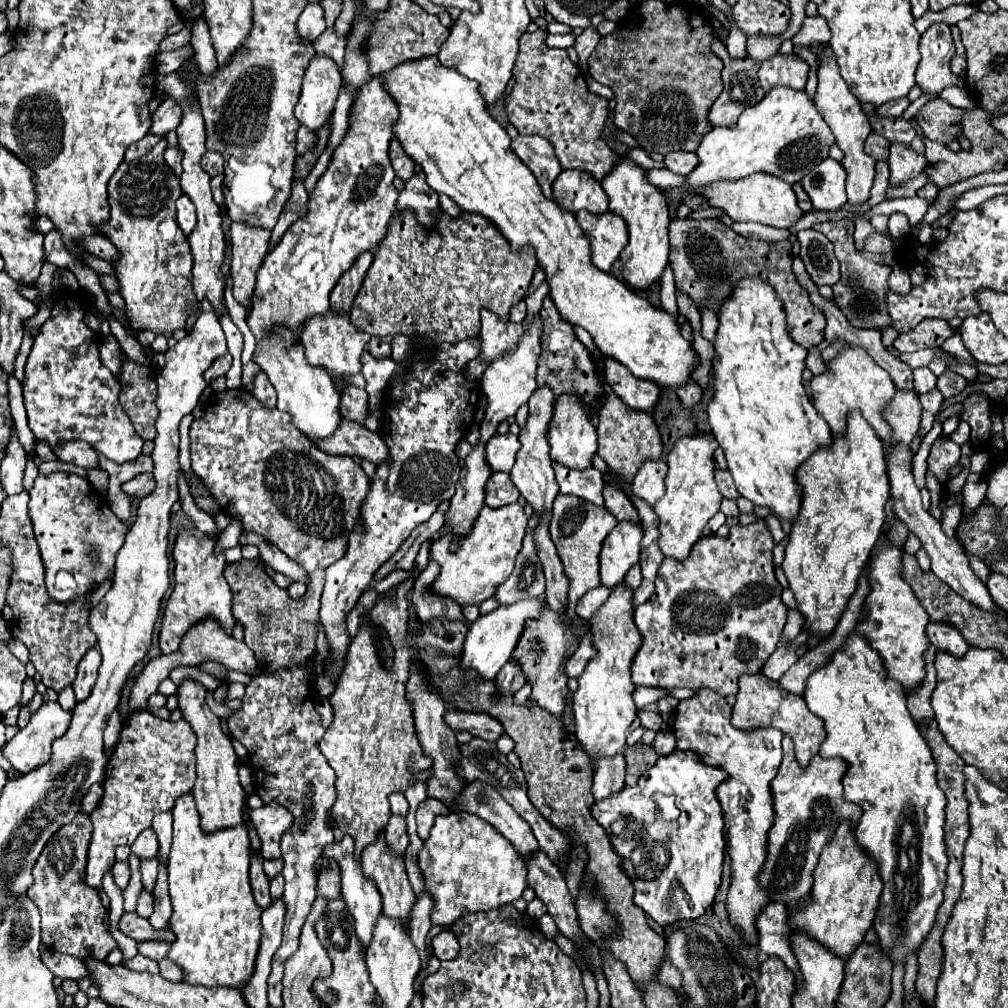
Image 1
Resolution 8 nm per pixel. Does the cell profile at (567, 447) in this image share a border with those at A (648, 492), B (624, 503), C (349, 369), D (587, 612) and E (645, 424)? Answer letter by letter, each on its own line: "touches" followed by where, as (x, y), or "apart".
A: apart
B: apart
C: apart
D: apart
E: touches (596, 441)

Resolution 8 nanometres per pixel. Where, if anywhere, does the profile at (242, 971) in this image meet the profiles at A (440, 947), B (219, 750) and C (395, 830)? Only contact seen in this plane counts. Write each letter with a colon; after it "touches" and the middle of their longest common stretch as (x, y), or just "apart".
A: apart
B: touches (199, 819)
C: apart

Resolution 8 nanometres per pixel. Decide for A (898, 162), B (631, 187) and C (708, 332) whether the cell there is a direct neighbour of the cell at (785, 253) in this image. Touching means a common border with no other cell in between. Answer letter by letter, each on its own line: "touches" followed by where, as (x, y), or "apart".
A: apart
B: touches (668, 241)
C: touches (709, 308)

